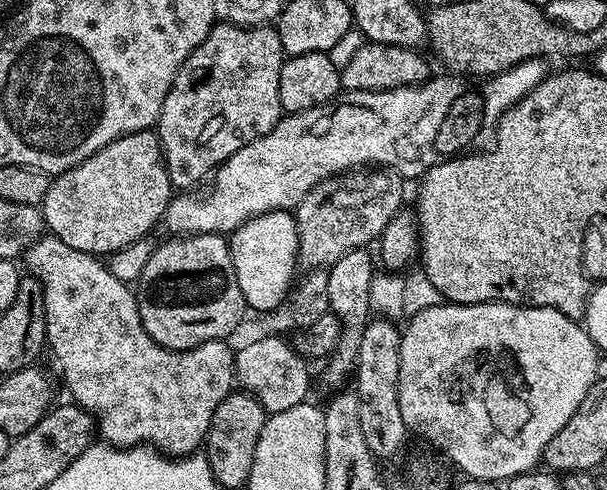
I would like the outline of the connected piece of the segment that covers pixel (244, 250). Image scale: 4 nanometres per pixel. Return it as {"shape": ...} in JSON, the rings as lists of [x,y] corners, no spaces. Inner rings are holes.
{"shape":[[[270,210],[251,218],[230,235],[229,245],[244,303],[255,310],[275,310],[282,302],[284,305],[292,293],[299,261],[299,233],[294,213]]]}

